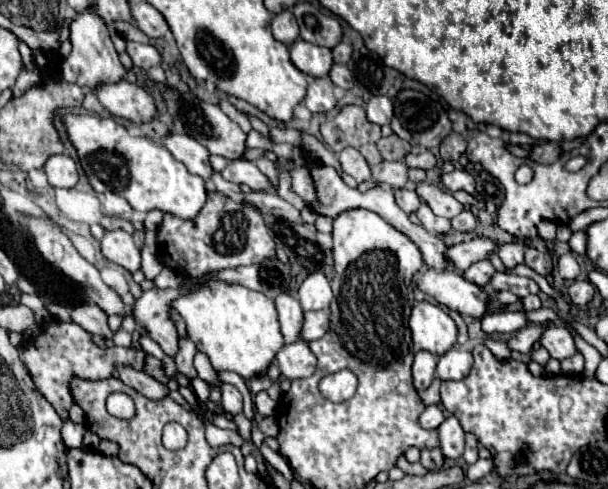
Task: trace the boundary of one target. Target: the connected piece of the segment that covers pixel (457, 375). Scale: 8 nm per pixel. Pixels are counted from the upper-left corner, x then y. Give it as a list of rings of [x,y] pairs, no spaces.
[[[451,348],[447,354],[439,356],[437,362],[437,378],[441,380],[463,380],[473,364],[473,356],[469,350]]]

